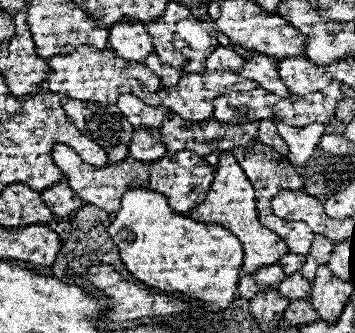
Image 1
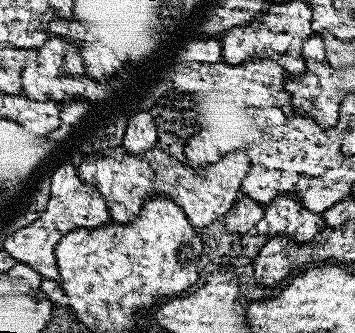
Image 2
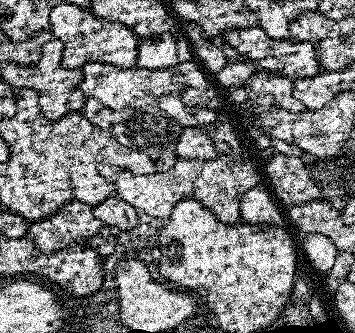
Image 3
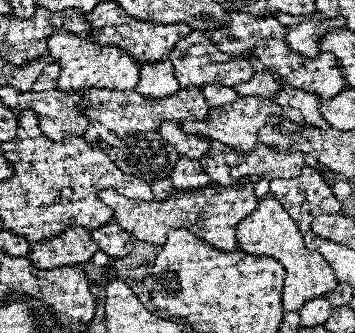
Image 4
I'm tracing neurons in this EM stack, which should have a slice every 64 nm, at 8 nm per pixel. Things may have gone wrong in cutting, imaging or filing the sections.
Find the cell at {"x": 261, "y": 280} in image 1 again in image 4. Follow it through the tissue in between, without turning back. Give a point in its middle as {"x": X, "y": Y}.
{"x": 316, "y": 312}

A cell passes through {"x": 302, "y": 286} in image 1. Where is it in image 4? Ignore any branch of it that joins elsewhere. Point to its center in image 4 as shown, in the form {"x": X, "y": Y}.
{"x": 343, "y": 323}

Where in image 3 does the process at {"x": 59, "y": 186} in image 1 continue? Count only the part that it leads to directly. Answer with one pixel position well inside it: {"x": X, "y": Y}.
{"x": 113, "y": 211}

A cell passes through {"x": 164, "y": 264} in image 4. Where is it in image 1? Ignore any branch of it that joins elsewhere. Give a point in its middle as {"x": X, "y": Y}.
{"x": 173, "y": 253}

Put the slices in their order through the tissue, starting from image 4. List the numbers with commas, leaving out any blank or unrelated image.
4, 3, 2, 1

